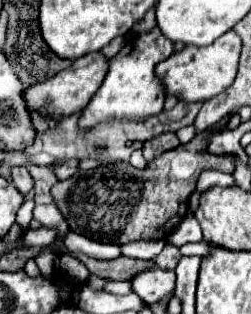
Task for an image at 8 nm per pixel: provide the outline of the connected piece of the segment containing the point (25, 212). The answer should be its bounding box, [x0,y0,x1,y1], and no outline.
[18,200,34,230]

